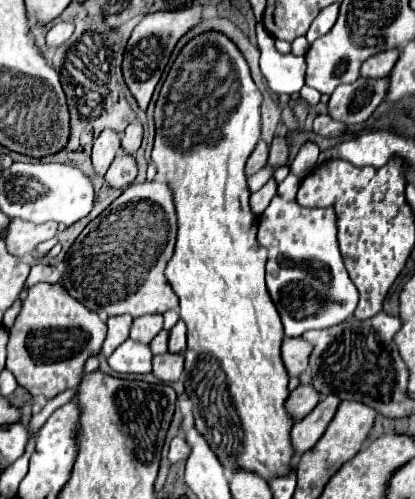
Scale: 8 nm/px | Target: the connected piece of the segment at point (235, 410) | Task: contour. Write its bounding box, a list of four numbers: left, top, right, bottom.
[151,31,295,481]

